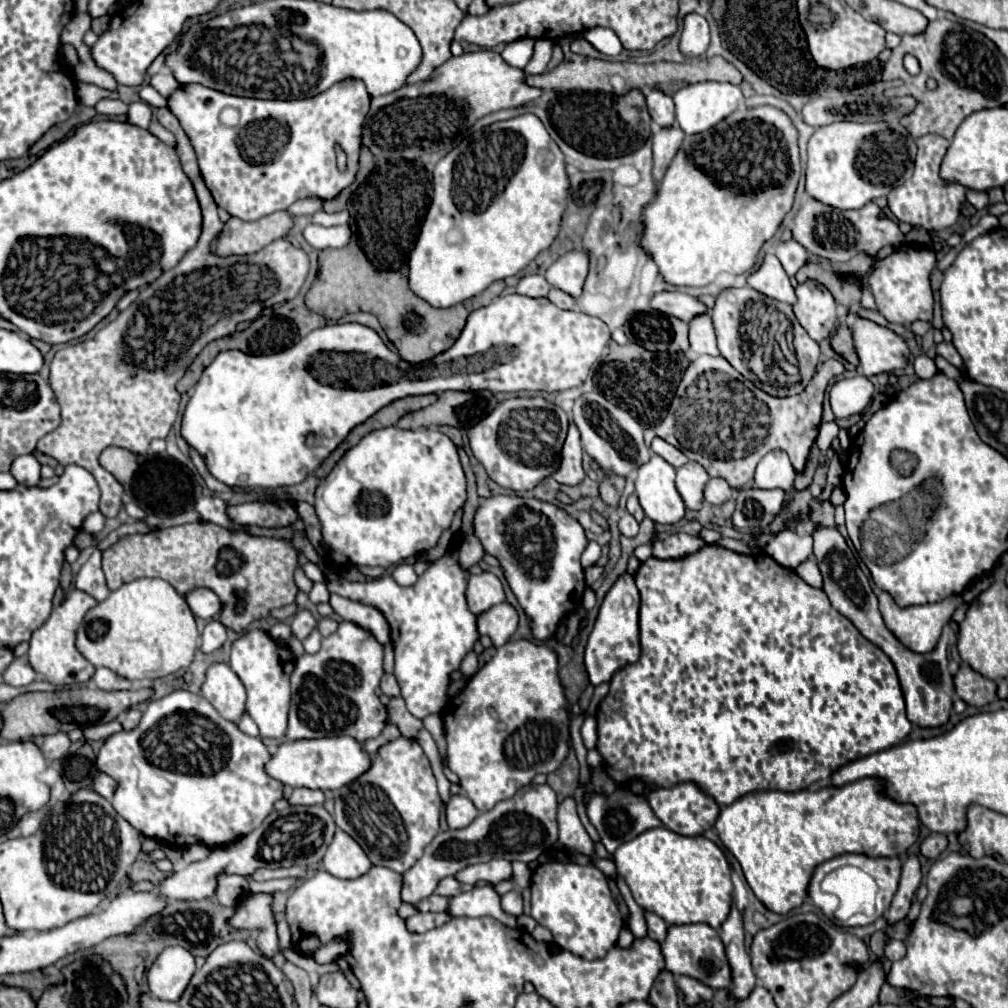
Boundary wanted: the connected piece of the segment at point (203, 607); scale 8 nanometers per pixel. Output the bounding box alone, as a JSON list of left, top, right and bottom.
[187,588,221,620]

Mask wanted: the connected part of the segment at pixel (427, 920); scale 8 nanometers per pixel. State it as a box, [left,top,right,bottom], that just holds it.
[405,912,451,934]

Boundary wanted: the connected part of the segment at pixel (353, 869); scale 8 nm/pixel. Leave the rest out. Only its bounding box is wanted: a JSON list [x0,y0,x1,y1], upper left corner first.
[323,830,371,878]

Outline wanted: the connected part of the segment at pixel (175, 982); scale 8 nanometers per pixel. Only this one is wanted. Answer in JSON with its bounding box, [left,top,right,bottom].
[147,948,195,1000]

